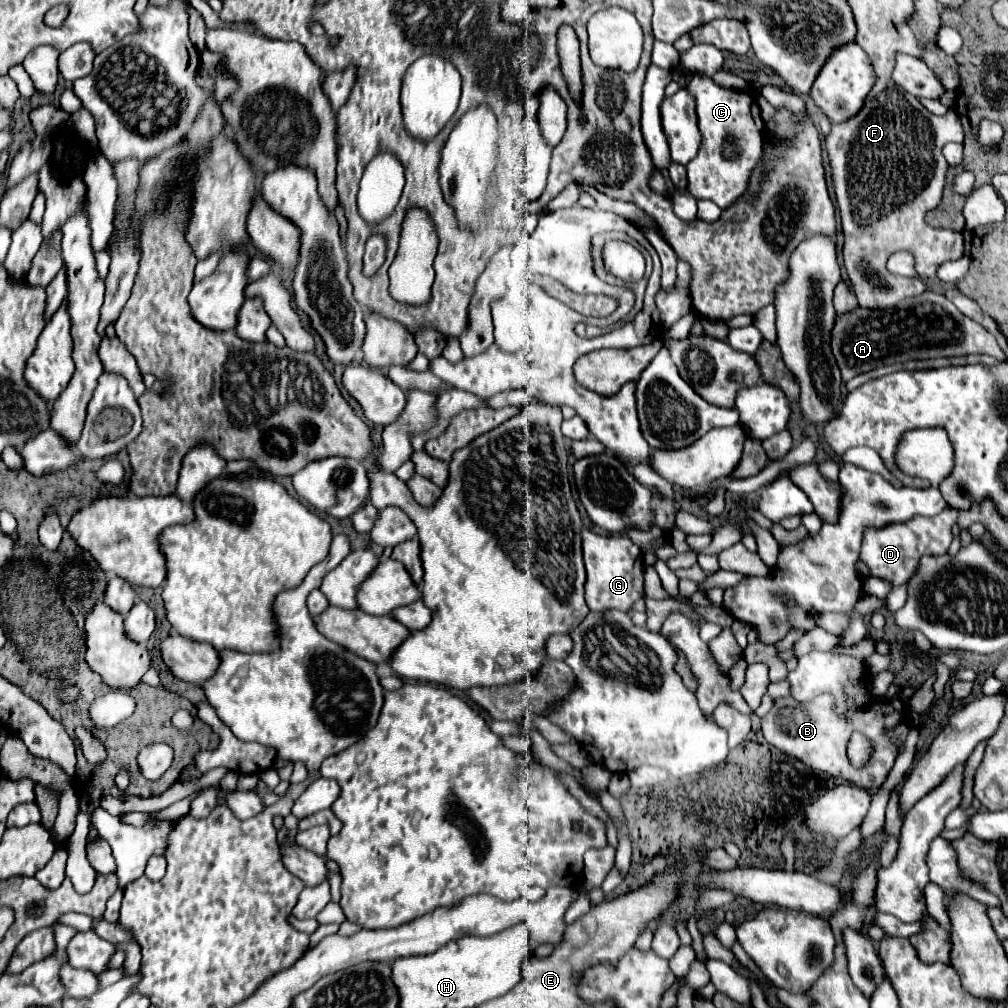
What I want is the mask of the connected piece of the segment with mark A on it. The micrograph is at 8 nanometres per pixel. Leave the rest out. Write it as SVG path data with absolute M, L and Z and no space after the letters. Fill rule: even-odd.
M930 290L924 292L922 296L902 300L896 308L888 308L888 310L858 308L856 312L836 318L836 324L832 330L832 352L842 372L842 380L852 378L846 384L848 390L854 390L866 384L868 380L874 380L898 370L940 368L940 366L954 366L954 362L958 366L958 358L954 356L988 354L998 358L998 362L992 362L990 366L1004 362L1004 352L996 344L994 336L982 324L958 312L958 308L946 296ZM908 360L922 360L922 362L908 362ZM886 364L900 364L900 366L886 366Z

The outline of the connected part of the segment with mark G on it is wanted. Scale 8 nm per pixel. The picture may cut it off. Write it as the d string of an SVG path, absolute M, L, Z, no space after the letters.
M584 529L581 533L583 560L588 572L586 580L586 602L592 612L604 610L622 610L628 612L638 598L644 598L644 554L642 550L626 536L600 536Z

